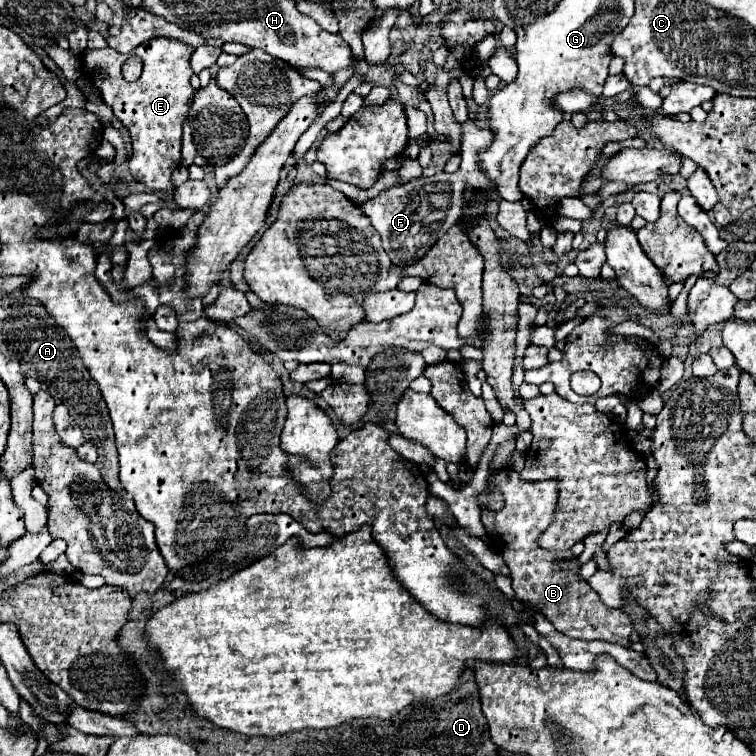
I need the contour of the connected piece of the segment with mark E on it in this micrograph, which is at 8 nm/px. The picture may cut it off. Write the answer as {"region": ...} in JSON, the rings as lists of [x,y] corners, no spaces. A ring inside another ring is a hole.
{"region":[[[152,38],[130,54],[144,60],[142,76],[136,82],[122,78],[122,64],[128,56],[112,50],[110,46],[98,50],[84,50],[82,66],[90,82],[100,90],[102,100],[114,110],[114,116],[128,128],[132,138],[132,158],[128,160],[130,174],[154,192],[172,192],[172,172],[180,166],[180,140],[182,124],[186,120],[188,102],[194,96],[190,78],[194,76],[190,56],[194,48],[172,38]]]}

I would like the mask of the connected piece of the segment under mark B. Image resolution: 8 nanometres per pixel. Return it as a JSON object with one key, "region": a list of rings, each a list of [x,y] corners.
{"region":[[[500,470],[496,474],[496,484],[506,504],[502,510],[482,510],[482,524],[500,550],[504,562],[510,568],[512,588],[520,602],[536,606],[558,632],[580,638],[580,640],[606,640],[620,646],[630,646],[632,622],[622,610],[612,610],[602,604],[600,596],[586,584],[578,580],[578,560],[572,560],[568,552],[548,552],[538,546],[538,536],[552,522],[552,512],[556,508],[556,480],[544,482],[524,482],[514,470]]]}

